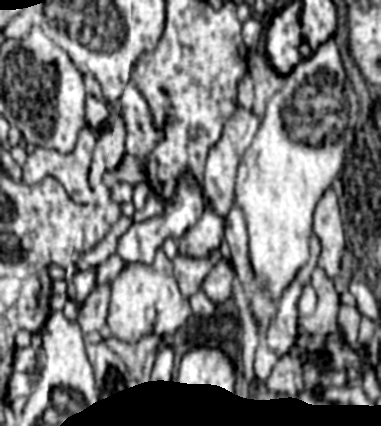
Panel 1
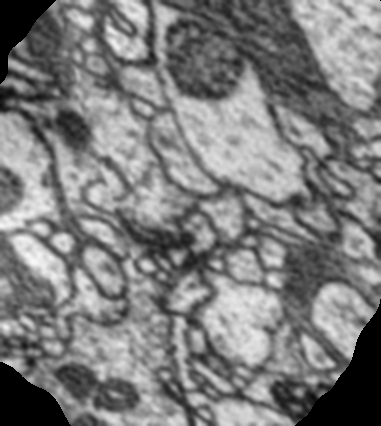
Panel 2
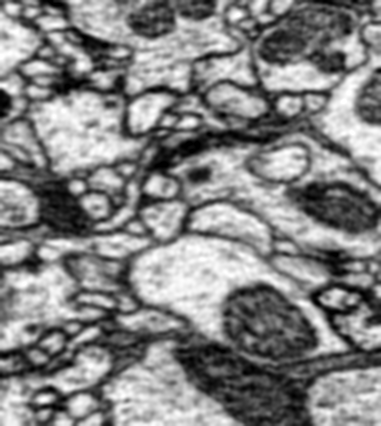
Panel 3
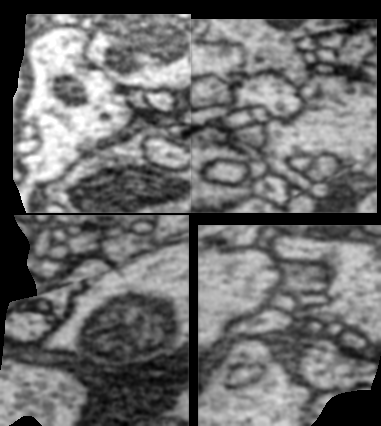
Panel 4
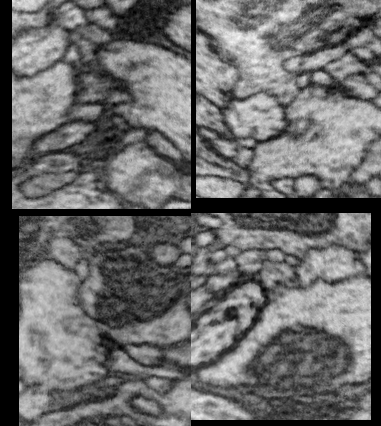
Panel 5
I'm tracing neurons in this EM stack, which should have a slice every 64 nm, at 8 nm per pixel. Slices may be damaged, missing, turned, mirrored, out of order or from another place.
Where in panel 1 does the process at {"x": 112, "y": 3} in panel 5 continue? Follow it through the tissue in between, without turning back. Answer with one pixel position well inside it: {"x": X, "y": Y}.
{"x": 218, "y": 287}

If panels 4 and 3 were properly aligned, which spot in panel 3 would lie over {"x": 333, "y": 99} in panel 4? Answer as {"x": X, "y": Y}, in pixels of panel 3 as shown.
{"x": 94, "y": 108}

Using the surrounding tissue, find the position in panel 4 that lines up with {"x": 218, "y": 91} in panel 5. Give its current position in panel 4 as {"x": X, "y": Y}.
{"x": 228, "y": 69}

